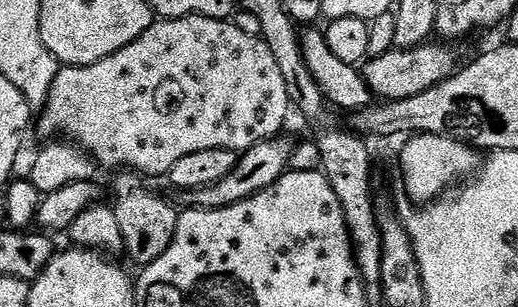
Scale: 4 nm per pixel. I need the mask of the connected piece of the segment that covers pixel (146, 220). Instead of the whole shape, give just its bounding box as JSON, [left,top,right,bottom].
[112,172,179,268]

